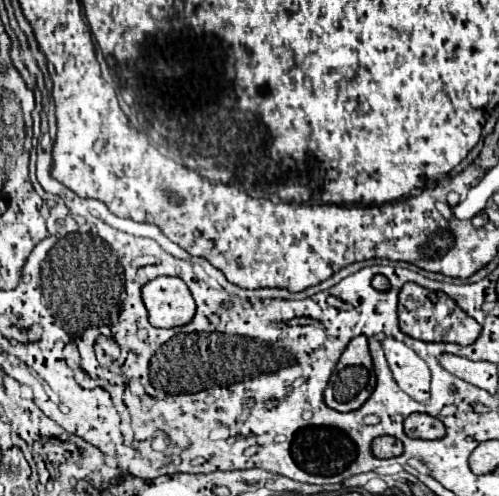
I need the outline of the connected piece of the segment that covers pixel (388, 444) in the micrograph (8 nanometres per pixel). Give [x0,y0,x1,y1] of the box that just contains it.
[372,437,402,459]

